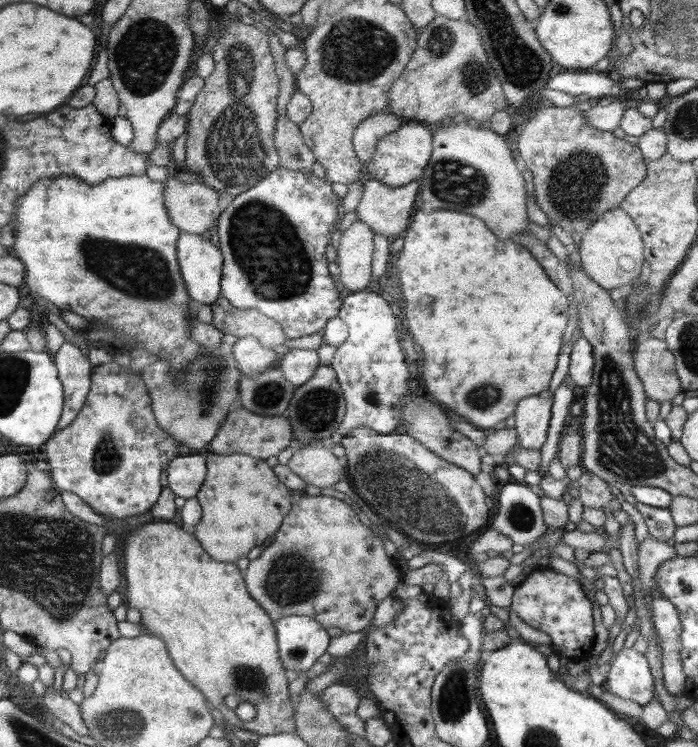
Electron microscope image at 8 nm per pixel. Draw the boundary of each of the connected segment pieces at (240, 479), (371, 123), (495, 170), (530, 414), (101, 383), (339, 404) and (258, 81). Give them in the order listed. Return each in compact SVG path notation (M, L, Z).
M208 450L205 460L206 478L195 496L202 508L202 516L195 524L194 536L214 560L236 563L240 558L246 557L252 548L264 544L266 538L275 534L291 509L293 492L278 480L273 468L261 458L240 453L221 455Z
M378 111L362 119L353 133L353 150L359 158L359 162L364 169L369 158L372 158L376 151L376 144L382 139L382 136L400 127L402 119L395 114L386 111Z
M445 121L443 124L440 124L440 128L438 128L436 133L433 135L432 149L431 157L429 158L428 165L423 173L424 176L422 176L422 182L420 182L420 184L422 184L420 198L422 198L424 202L428 202L428 204L432 206L432 210L460 210L460 212L466 212L466 214L478 216L478 218L480 218L480 220L484 220L484 224L486 224L486 226L496 234L496 238L510 238L510 236L514 236L514 234L528 232L526 227L530 220L525 206L527 196L525 180L515 164L511 149L508 144L506 144L502 136L495 134L493 130L486 130L486 128L472 128L472 126L466 126L464 121L461 121L460 123Z
M549 388L518 401L513 416L516 417L515 430L519 446L541 450L544 442L548 440L552 404L553 394Z
M116 362L94 366L91 386L84 406L70 425L57 430L46 442L46 462L58 492L74 492L98 514L124 519L146 514L156 504L162 484L160 476L167 464L178 456L180 442L166 434L155 422L151 398L144 380Z
M320 365L316 368L314 376L298 386L290 399L290 404L284 414L292 424L292 434L296 445L311 442L322 441L330 436L340 427L345 416L346 400L342 394L340 383L336 378L336 373L331 365Z
M225 13L220 23L224 33L213 46L214 70L185 115L188 140L182 167L202 176L203 184L215 192L221 190L236 197L279 167L273 138L279 116L279 78L267 33Z

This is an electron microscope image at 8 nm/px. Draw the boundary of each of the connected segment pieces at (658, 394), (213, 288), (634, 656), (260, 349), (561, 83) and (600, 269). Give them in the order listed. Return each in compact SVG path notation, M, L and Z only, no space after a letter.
M648 336L638 343L637 350L634 345L633 359L648 399L672 402L681 392L675 356L668 350L663 337Z
M181 231L177 259L188 296L211 305L221 295L223 254L217 244L202 235Z
M622 648L613 656L603 690L644 706L655 697L654 680L645 654Z
M254 337L237 338L232 356L241 374L250 378L258 378L261 372L275 367L279 357L273 349L264 348Z
M604 71L582 72L560 72L556 76L550 76L547 88L566 92L570 96L580 96L586 94L592 101L597 101L601 97L617 96L620 94L623 85L615 83Z
M620 208L601 215L581 235L579 255L585 276L605 290L626 290L639 281L644 264L642 235L632 218Z

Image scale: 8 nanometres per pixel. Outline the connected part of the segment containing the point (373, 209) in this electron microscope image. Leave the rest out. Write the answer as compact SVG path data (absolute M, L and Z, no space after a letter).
M365 177L363 180L363 194L360 204L355 212L358 214L358 221L372 228L375 234L380 236L402 236L408 228L410 217L414 212L414 202L418 196L419 185L416 181L407 183L406 186L391 188L382 184L377 179Z

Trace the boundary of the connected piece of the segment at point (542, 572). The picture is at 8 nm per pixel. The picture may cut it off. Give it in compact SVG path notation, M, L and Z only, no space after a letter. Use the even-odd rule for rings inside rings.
M534 567L525 580L515 587L508 607L528 626L552 637L551 646L559 655L584 659L591 654L595 637L592 602L574 577L550 568Z

